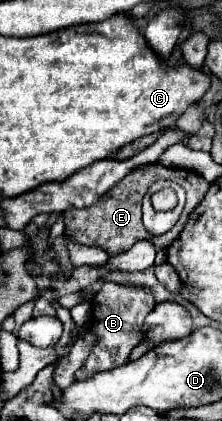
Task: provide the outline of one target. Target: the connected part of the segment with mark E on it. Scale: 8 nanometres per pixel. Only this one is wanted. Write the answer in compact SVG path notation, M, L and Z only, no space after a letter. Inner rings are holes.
M146 164L140 168L134 168L130 174L126 174L116 186L112 186L106 196L100 196L100 200L88 208L70 208L64 212L64 236L70 238L76 244L82 246L96 246L102 248L104 252L108 252L108 256L118 256L126 250L132 248L132 244L136 244L138 240L150 240L156 248L156 252L160 252L162 248L170 246L174 240L178 239L188 214L202 202L202 184L196 184L196 174L190 174L188 170L178 170L178 168L164 168L160 164ZM156 180L174 180L176 184L180 184L188 198L186 198L186 208L182 212L182 222L177 222L176 225L168 232L154 236L150 232L146 232L144 224L142 224L142 196L146 194L146 188L156 182Z

